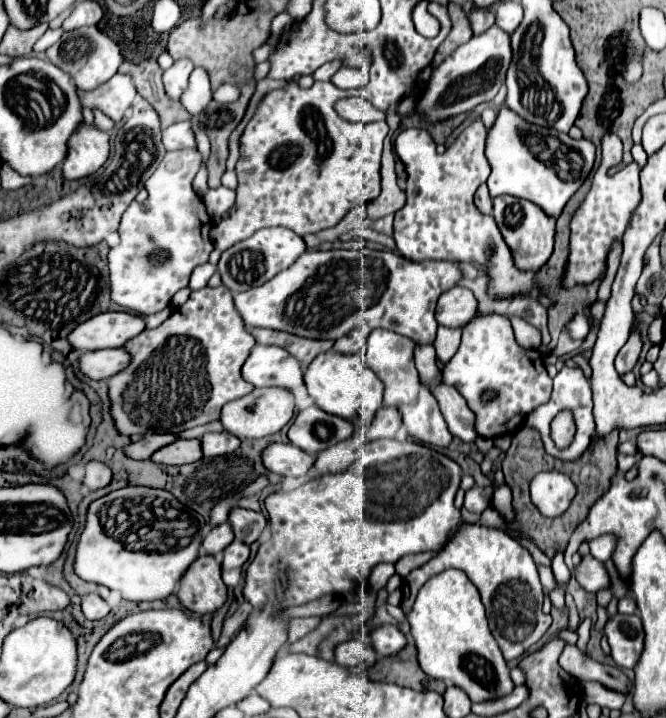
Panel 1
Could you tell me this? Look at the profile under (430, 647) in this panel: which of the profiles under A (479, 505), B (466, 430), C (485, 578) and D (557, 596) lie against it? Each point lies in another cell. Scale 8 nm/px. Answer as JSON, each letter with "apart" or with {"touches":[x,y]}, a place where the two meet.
{"A":"apart","B":"apart","C":{"touches":[480,598]},"D":"apart"}

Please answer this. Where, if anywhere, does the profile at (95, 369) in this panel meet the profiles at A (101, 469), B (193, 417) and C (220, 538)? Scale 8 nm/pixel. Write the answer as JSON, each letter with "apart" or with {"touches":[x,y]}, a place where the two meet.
{"A":"apart","B":{"touches":[126,367]},"C":"apart"}

